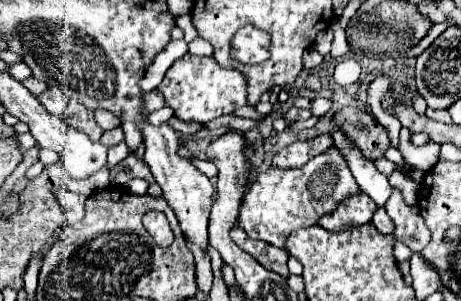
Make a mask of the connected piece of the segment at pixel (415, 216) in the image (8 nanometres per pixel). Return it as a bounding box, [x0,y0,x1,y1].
[385,190,429,252]

